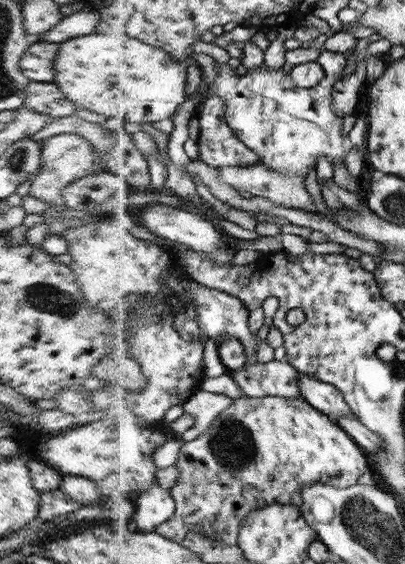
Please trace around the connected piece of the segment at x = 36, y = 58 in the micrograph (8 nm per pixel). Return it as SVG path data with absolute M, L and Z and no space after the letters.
M43 39L32 40L20 58L20 67L30 80L51 82L55 78L53 61L57 56L57 50L59 50L57 43L49 43Z

